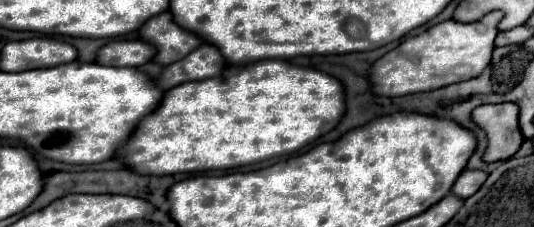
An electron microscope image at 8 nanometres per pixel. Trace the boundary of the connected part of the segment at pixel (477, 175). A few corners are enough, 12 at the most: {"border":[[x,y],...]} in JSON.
{"border":[[462,171],[452,191],[456,197],[466,199],[480,189],[486,173]]}

